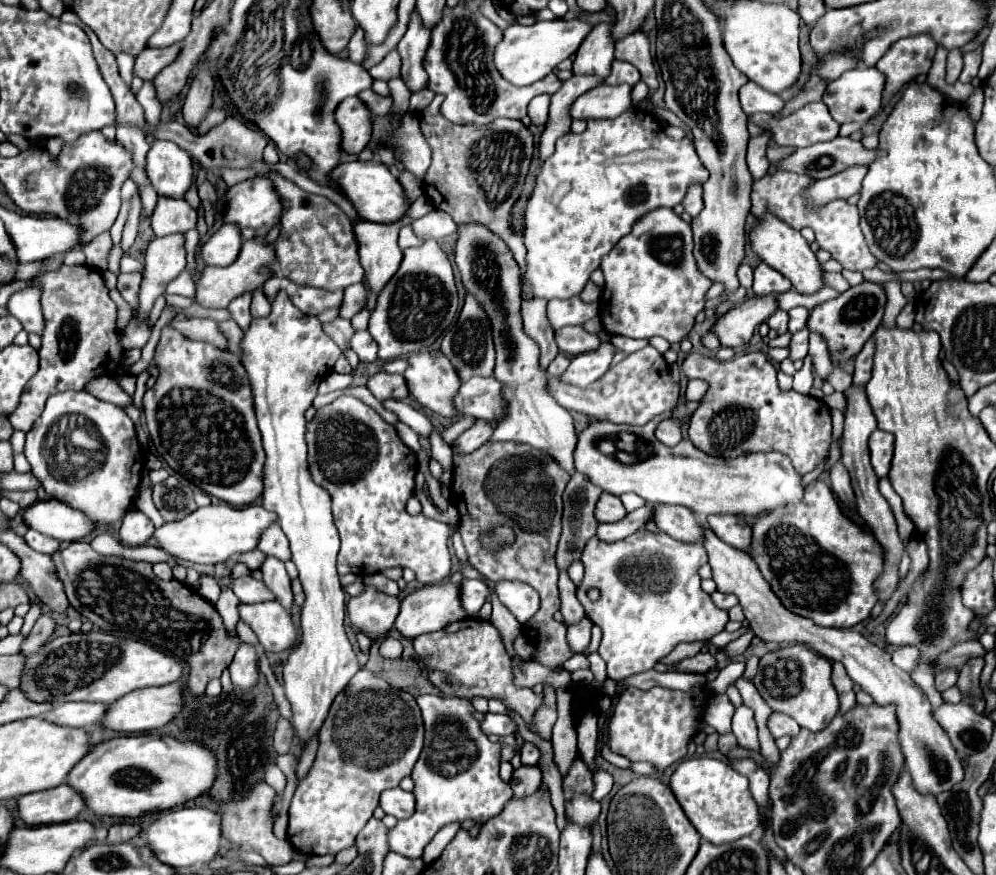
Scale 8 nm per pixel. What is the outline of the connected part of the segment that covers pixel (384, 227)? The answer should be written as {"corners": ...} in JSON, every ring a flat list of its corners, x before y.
{"corners":[[423,194,410,205,404,217,395,223,371,223,371,221,363,221,363,219,355,221,355,235,357,235,357,241,361,241,359,257,361,257,361,265,365,269,365,283,369,287,369,291,379,295,383,291,383,287,389,283,389,279,397,273,399,263,403,259,403,253,397,245,397,233,403,226,411,225,415,220,423,217,427,213,427,204,428,213,430,213,434,207,428,197]]}

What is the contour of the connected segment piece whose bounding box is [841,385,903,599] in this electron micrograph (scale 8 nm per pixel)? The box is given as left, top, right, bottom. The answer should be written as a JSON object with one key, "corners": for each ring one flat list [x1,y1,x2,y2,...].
{"corners":[[849,387,847,391,847,411,845,411,845,431,843,431,843,455,841,455,841,463,847,467,849,475,851,475,851,485,853,485,853,491,855,491,855,499,857,499,857,511,859,515,865,519,867,527,873,531,875,539,881,541,881,545,885,547,885,557,887,557,887,565,885,565,885,573,879,577,877,581,877,589,879,589,879,599,889,599,895,585,897,585,897,579,899,579,899,573,897,573,897,565,901,561,901,551,903,551,903,545,901,545,901,539,897,535,897,523,895,523,895,517,891,513,891,507,889,503,885,501,885,497,879,493,879,487,877,487,877,475,869,463,869,449,867,449,867,441,869,441,869,435,877,429,877,421,875,421,875,415,871,411,871,405,867,401,867,395,865,391,857,391,857,387]]}

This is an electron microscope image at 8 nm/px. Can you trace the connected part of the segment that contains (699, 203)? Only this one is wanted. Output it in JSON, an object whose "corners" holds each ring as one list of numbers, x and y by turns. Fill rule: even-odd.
{"corners":[[689,187,689,195,685,195,685,203,683,203,685,211,691,217,697,217,699,211,703,209,703,199,701,199,701,187]]}

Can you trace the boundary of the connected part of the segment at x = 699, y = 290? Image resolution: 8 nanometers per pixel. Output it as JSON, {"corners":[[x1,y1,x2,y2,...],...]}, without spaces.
{"corners":[[673,209,651,211,645,219,633,225,633,231,625,235,601,263,605,275,603,297,599,299,599,319,609,335,625,335,631,339,651,339,659,335,669,343,679,343,693,327,699,311,705,309,705,295,711,287,711,279,705,277,693,257,691,225,685,223]]}

